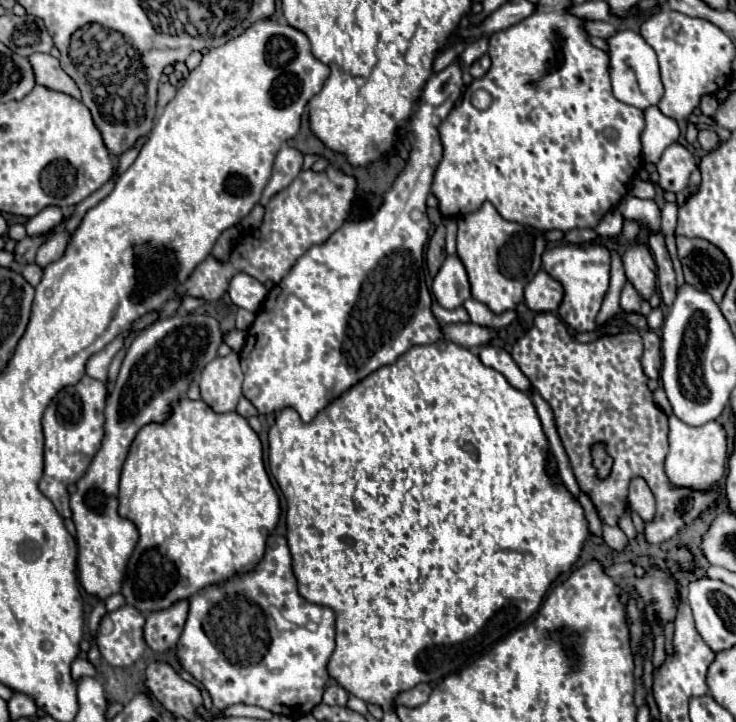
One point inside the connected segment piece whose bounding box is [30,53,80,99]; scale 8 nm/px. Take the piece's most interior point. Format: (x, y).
(49, 74)

